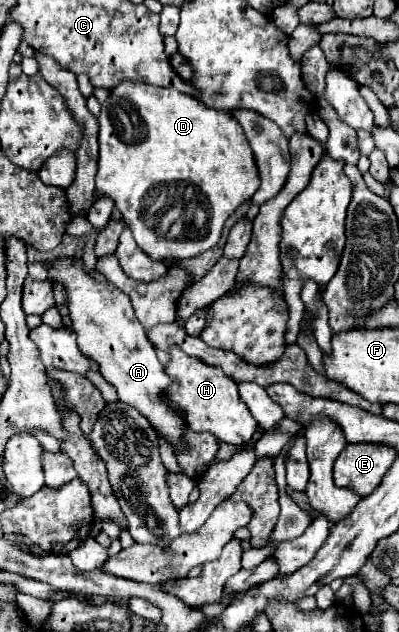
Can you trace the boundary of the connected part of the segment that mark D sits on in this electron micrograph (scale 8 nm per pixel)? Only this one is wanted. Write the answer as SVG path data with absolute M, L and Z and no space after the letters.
M123 80L99 112L97 192L111 198L131 228L137 246L155 262L193 258L219 242L225 220L259 188L253 152L241 124L223 110L205 106L175 88Z

